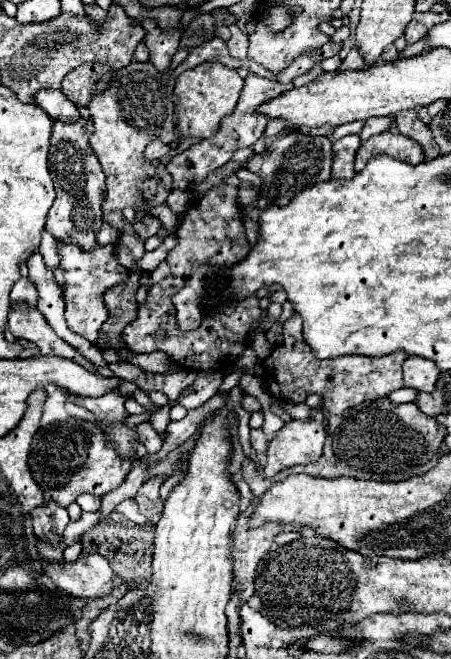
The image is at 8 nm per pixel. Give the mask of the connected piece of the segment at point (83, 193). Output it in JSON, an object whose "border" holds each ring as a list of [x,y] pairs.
{"border":[[[76,121],[76,123],[54,123],[52,139],[50,139],[50,153],[48,165],[50,175],[56,187],[56,199],[52,209],[48,211],[46,231],[60,243],[78,245],[82,251],[94,251],[98,247],[96,235],[102,227],[102,203],[106,197],[104,191],[104,173],[102,167],[88,143],[92,135],[90,121]]]}

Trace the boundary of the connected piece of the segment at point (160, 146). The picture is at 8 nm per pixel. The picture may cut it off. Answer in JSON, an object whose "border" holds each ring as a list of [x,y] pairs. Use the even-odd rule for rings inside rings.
{"border":[[[152,141],[152,143],[146,147],[146,159],[148,159],[148,161],[162,159],[164,155],[168,155],[168,151],[170,151],[170,145],[164,145],[162,141]]]}

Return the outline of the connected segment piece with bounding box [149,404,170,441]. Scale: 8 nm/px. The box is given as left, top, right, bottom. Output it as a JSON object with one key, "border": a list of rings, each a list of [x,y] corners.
{"border":[[[168,404],[157,412],[149,412],[151,415],[151,424],[153,424],[154,429],[160,434],[162,441],[166,438],[166,429],[170,421],[169,412],[170,407]]]}

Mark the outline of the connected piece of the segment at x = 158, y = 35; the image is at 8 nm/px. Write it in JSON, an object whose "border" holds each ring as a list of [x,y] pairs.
{"border":[[[154,21],[144,23],[144,29],[146,29],[144,43],[150,49],[150,63],[160,71],[160,75],[164,75],[170,69],[172,57],[174,57],[174,53],[178,49],[180,31],[164,33],[164,31],[160,31],[156,27]]]}

